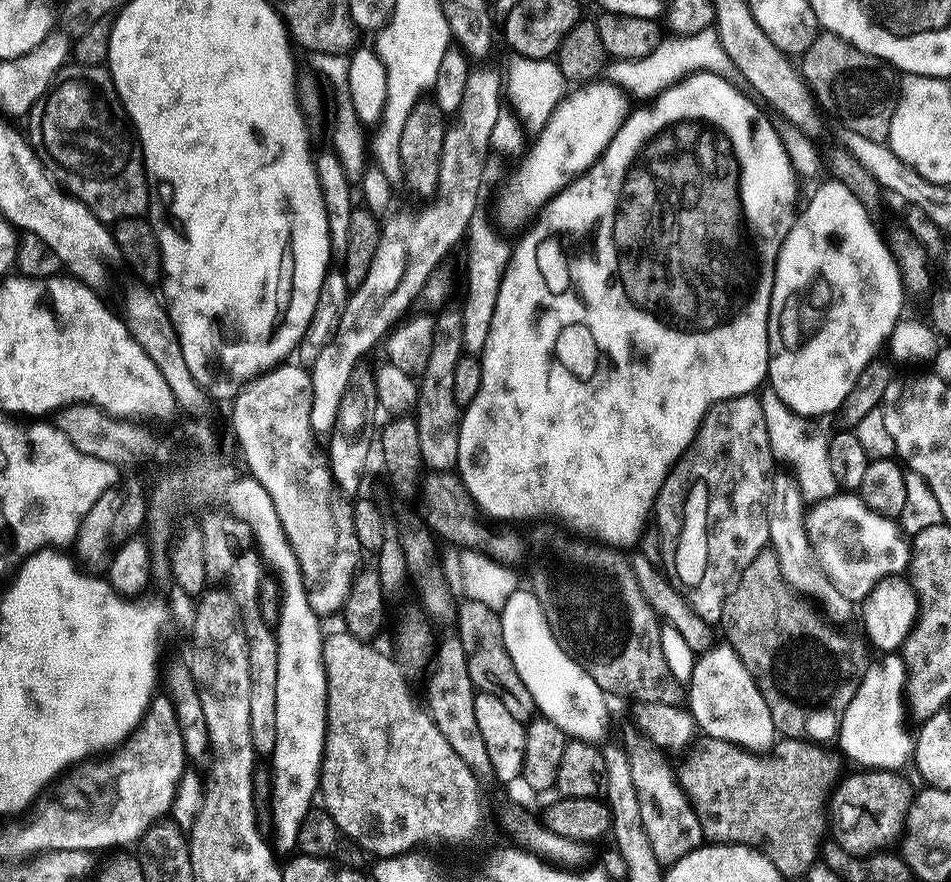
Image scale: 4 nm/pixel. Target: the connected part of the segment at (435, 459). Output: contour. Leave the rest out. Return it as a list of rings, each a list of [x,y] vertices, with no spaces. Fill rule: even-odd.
[[[456,311],[435,317],[435,340],[429,364],[418,380],[418,413],[415,417],[423,467],[433,468],[436,474],[448,474],[456,468],[458,462],[458,438],[460,437],[460,418],[462,408],[454,398],[455,367],[464,352],[462,342],[463,321]]]

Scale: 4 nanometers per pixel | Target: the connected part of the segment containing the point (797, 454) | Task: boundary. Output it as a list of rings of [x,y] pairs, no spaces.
[[[771,386],[759,393],[762,414],[766,417],[766,434],[770,438],[770,450],[777,461],[789,464],[791,475],[800,487],[800,497],[805,502],[828,500],[837,495],[838,485],[830,470],[827,435],[820,436],[820,428],[815,419],[798,414],[782,398],[778,398]]]

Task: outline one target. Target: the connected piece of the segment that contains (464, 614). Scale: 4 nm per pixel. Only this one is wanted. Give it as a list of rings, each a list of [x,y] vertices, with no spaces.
[[[465,599],[458,608],[459,639],[464,642],[472,640],[472,648],[468,652],[468,673],[472,679],[472,687],[481,692],[495,692],[497,696],[507,700],[510,714],[522,721],[529,721],[537,715],[536,705],[532,702],[530,690],[522,680],[507,644],[502,636],[502,622],[497,609],[482,606],[482,602]]]

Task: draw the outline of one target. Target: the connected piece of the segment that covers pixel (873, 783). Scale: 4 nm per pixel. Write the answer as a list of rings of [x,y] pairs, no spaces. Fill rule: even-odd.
[[[860,770],[857,776],[845,778],[835,787],[836,794],[836,836],[841,848],[855,856],[871,856],[891,849],[892,843],[899,841],[906,832],[908,812],[913,808],[914,788],[896,770]]]

